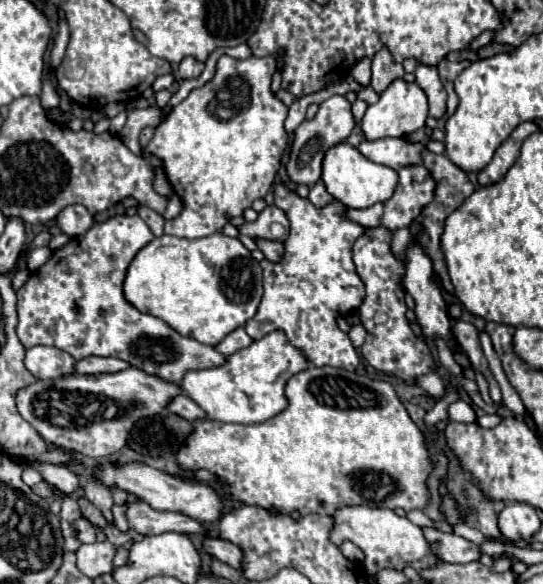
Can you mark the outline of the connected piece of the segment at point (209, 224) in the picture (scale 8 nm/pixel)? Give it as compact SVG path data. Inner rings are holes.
M223 55L223 57L219 59L219 63L217 63L217 71L221 71L221 73L215 73L215 77L213 77L205 87L193 89L187 99L183 99L177 107L173 107L173 109L169 111L169 115L155 127L155 135L153 135L153 139L149 141L149 145L145 147L147 153L151 153L151 155L155 155L155 157L161 159L163 169L165 169L165 175L167 175L167 181L171 183L173 191L183 199L183 211L181 211L181 215L179 215L177 219L173 219L173 221L167 221L167 223L165 223L165 233L167 233L167 235L185 237L185 239L207 237L207 235L211 235L211 233L215 233L215 231L221 231L233 217L243 215L243 211L249 209L255 199L265 197L267 191L271 189L273 179L275 179L275 175L277 175L277 171L279 171L279 167L281 167L281 153L283 153L283 149L287 147L287 141L289 141L287 131L285 131L285 127L283 127L283 121L285 121L285 117L287 117L287 107L271 93L271 77L273 77L273 73L275 73L275 59L273 59L273 57L263 57L263 59L259 59L259 57L249 57L249 59L239 61L239 59L231 59L231 57L225 57L225 55Z

